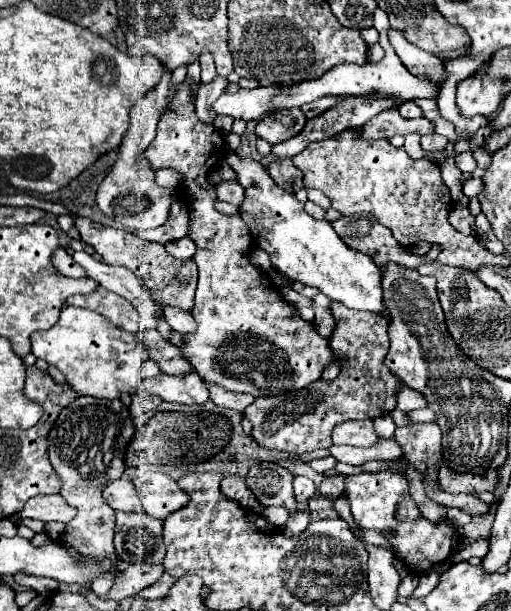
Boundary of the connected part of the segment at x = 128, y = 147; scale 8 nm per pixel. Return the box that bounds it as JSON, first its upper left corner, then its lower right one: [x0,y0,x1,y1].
[97,72,179,232]

